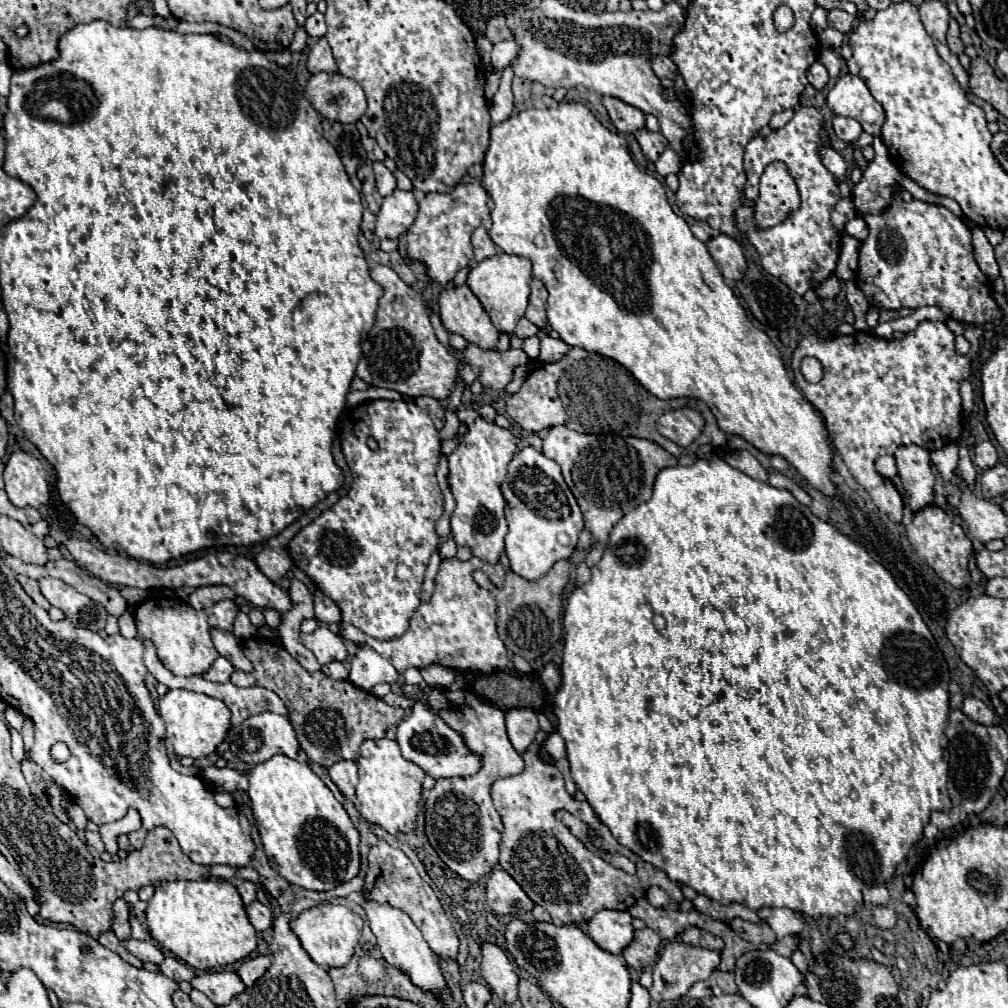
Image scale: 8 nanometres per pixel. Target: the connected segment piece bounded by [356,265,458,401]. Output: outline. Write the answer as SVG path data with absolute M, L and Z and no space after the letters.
M372 265L370 275L378 285L382 285L384 295L380 299L376 323L370 329L368 339L362 343L362 359L358 363L356 375L372 387L392 389L414 399L420 395L434 397L438 401L448 399L450 389L456 383L458 363L436 339L422 295L406 285L386 265Z

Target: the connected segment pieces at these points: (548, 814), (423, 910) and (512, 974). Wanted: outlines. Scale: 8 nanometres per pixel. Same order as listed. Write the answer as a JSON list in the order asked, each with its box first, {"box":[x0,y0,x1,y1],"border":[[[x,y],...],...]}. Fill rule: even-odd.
[{"box":[492,751,682,925],"border":[[[524,751],[522,759],[526,767],[520,775],[514,779],[498,779],[492,785],[492,799],[504,825],[500,865],[536,905],[542,905],[550,913],[554,925],[584,923],[600,909],[630,909],[652,885],[662,887],[672,899],[678,897],[680,901],[682,895],[678,889],[666,889],[672,887],[672,881],[662,869],[646,863],[642,857],[620,845],[586,801],[576,801],[566,793],[564,779],[552,763],[544,763],[534,751]],[[558,809],[566,809],[578,819],[590,823],[602,835],[602,839],[596,839],[598,845],[612,849],[616,847],[616,851],[626,855],[636,865],[636,873],[628,875],[606,863],[600,855],[592,853],[562,821],[556,819]]]},{"box":[362,839,460,961],"border":[[[378,839],[378,843],[374,847],[370,847],[368,873],[366,873],[366,879],[364,879],[364,891],[362,893],[364,893],[366,901],[388,903],[396,909],[402,909],[414,921],[414,925],[422,931],[426,943],[430,945],[430,949],[440,959],[448,961],[448,959],[458,957],[458,945],[460,945],[458,935],[454,933],[452,921],[448,919],[442,903],[438,901],[438,897],[434,893],[434,889],[418,875],[416,867],[406,857],[406,853],[392,847],[384,839]]]},{"box":[482,943,518,1003],"border":[[[484,943],[482,945],[482,977],[492,987],[492,993],[500,997],[504,1003],[512,1003],[518,999],[518,973],[508,953],[498,945]]]}]

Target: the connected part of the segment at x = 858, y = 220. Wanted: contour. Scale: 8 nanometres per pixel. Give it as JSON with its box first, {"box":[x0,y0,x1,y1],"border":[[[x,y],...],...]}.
{"box":[844,217,868,241],"border":[[[854,217],[852,221],[848,221],[844,225],[844,233],[850,235],[850,237],[854,237],[854,239],[858,239],[858,241],[864,241],[866,235],[868,235],[868,225],[864,223],[862,217]]]}

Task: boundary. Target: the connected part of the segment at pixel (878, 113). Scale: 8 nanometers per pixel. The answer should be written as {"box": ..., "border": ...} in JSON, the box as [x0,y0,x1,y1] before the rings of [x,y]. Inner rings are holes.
{"box":[826,73,884,137],"border":[[[852,73],[840,75],[834,87],[828,91],[826,103],[836,115],[856,119],[866,133],[874,137],[880,135],[884,123],[884,109],[870,95],[868,87],[864,85],[864,81],[860,81],[860,77]]]}

